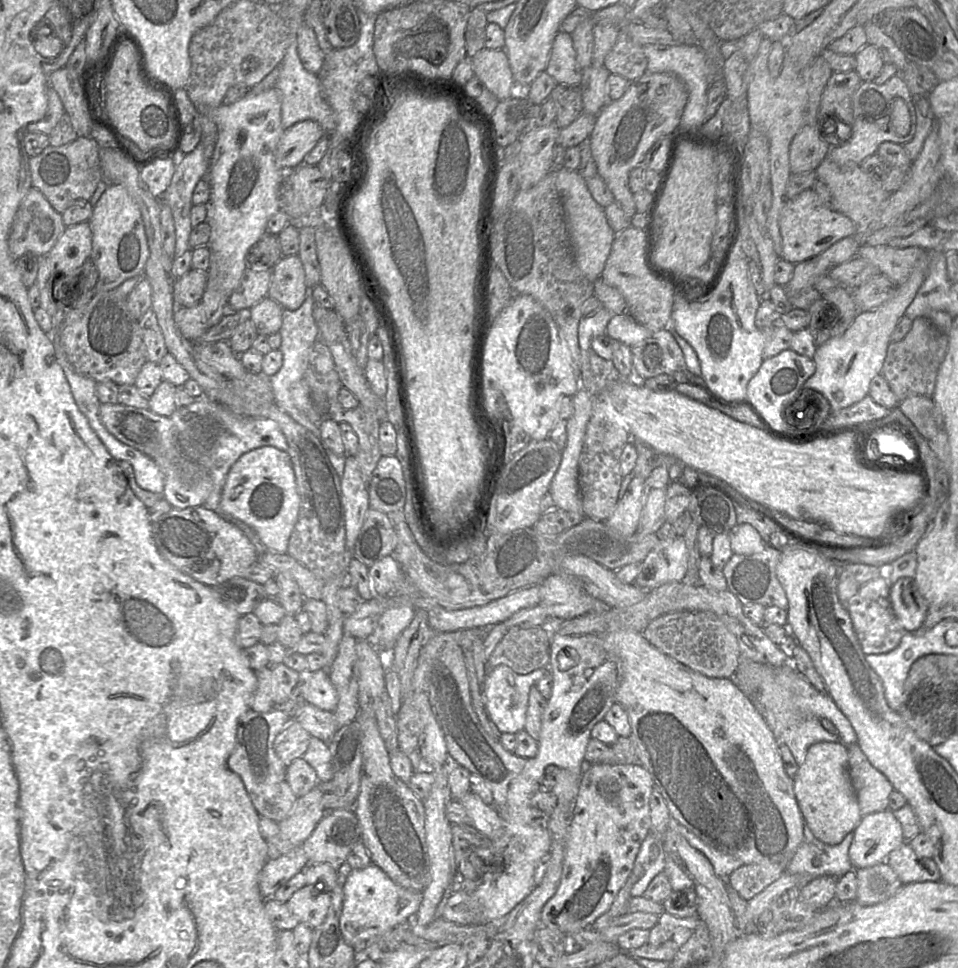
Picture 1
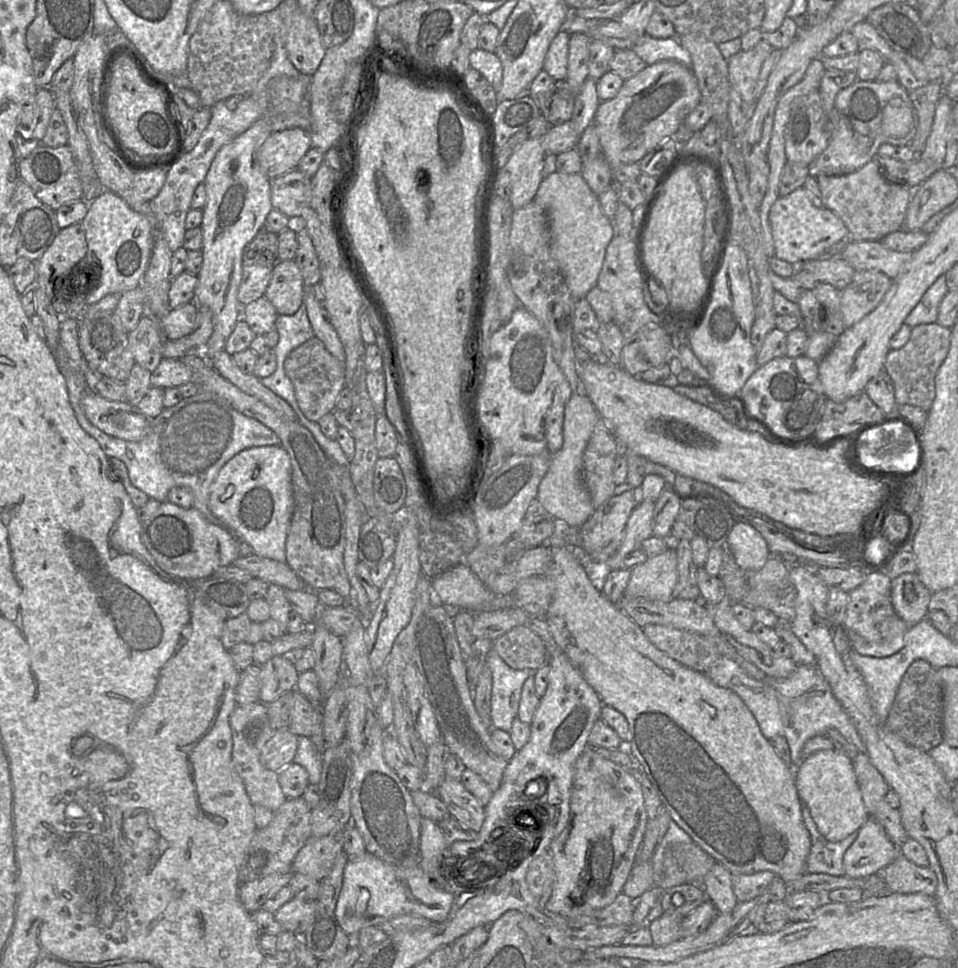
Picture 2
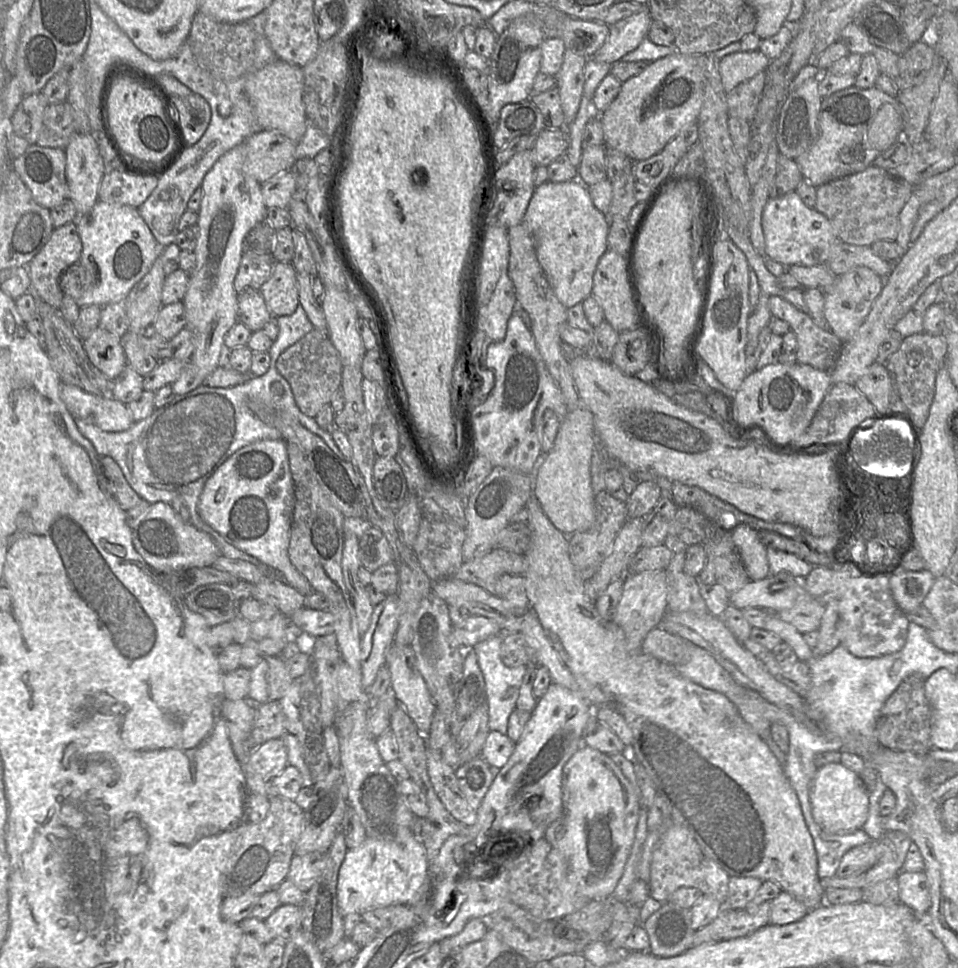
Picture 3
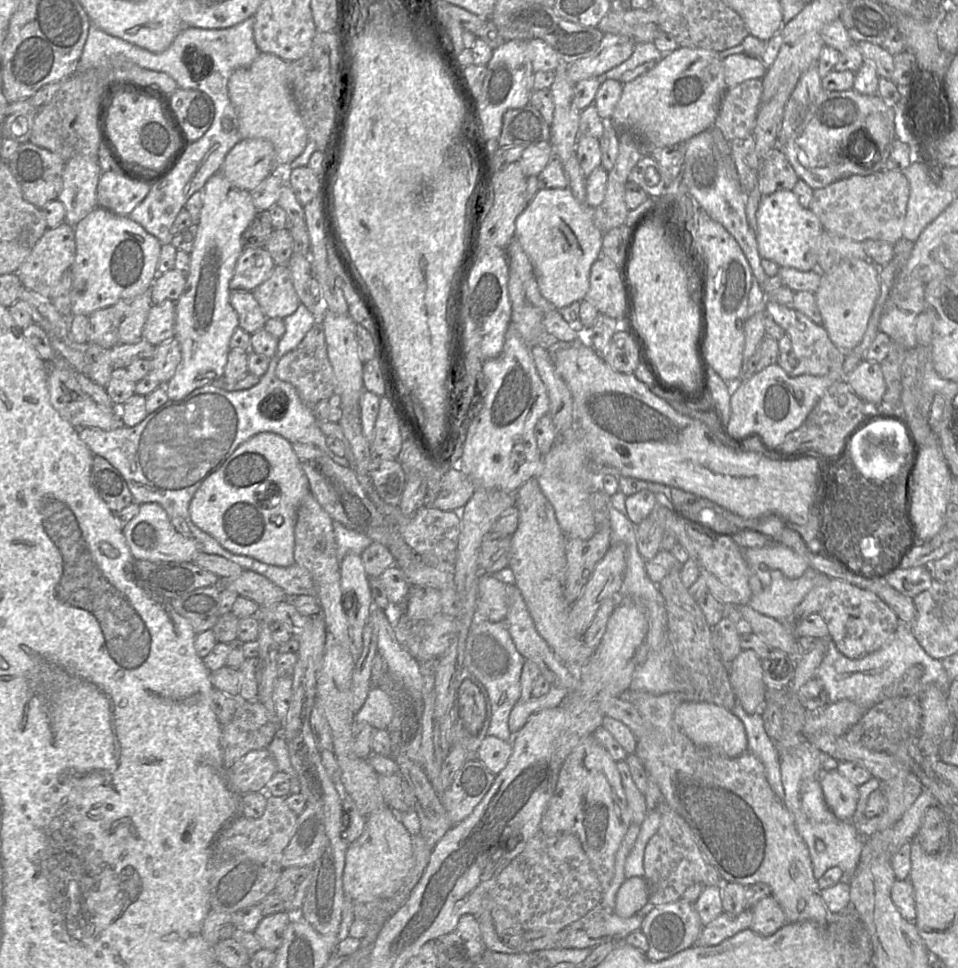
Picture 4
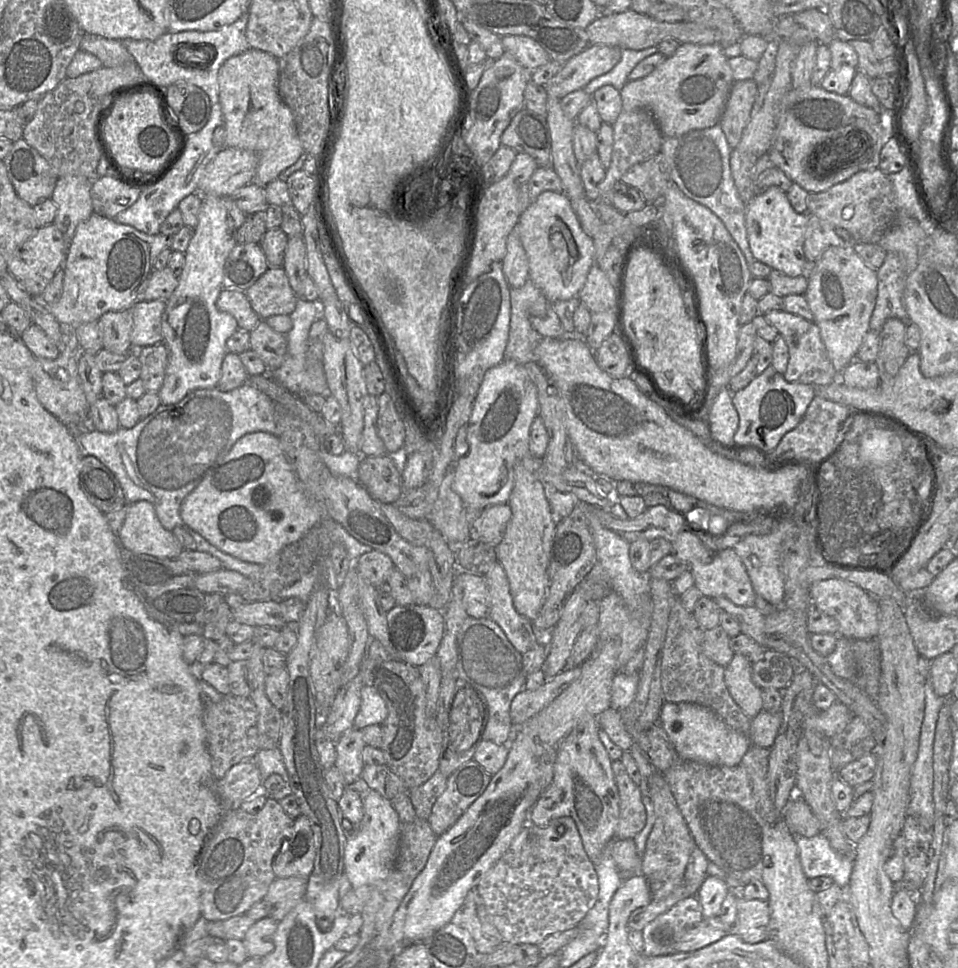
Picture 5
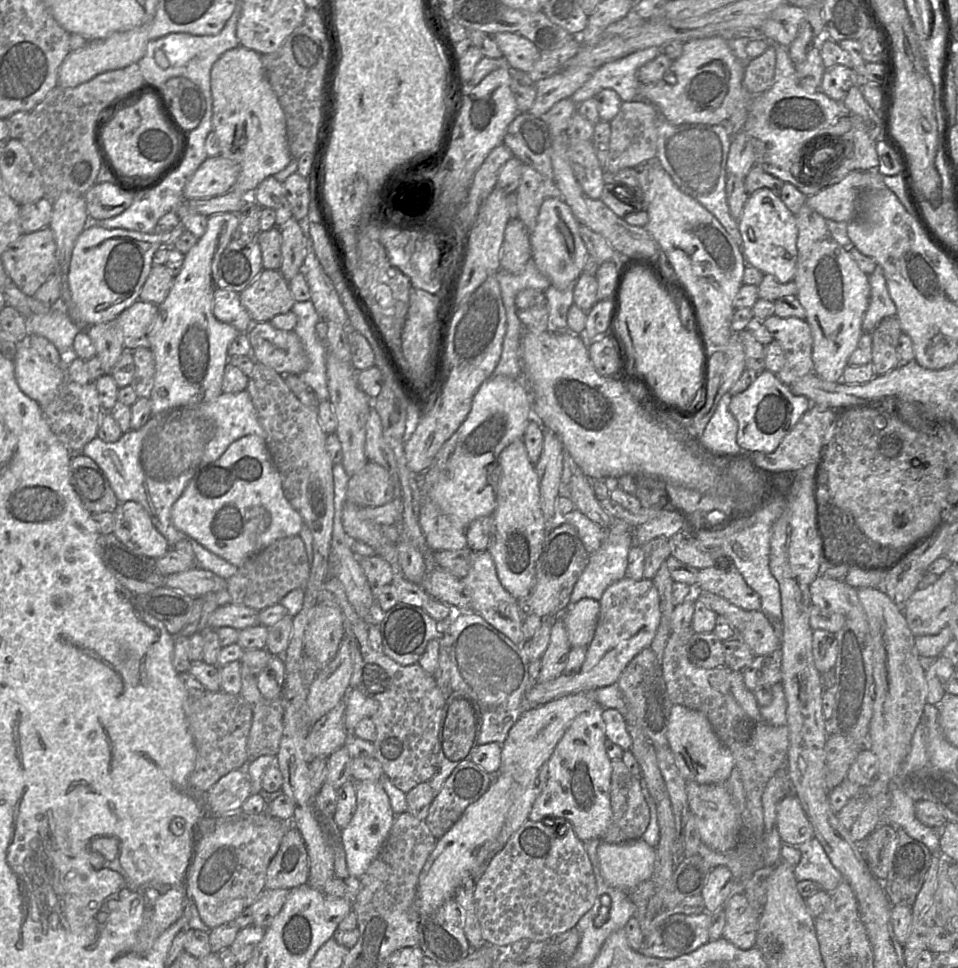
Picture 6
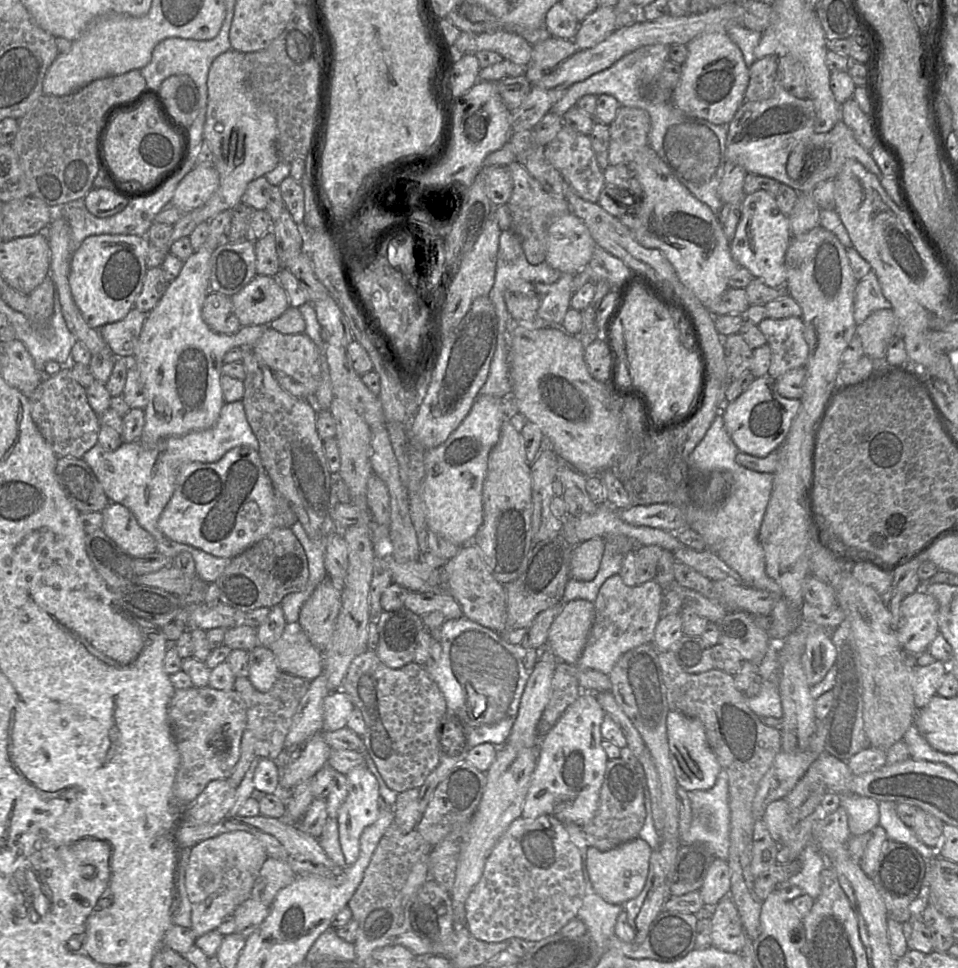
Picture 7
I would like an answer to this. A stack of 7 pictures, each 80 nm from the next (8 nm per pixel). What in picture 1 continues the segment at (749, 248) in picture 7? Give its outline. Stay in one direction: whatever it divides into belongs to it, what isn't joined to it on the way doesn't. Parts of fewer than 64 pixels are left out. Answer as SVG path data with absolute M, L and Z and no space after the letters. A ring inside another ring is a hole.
M806 189L796 197L787 200L780 212L779 227L782 236L780 258L792 264L808 260L838 240L853 236L856 232L855 223L834 207L825 206L813 189Z

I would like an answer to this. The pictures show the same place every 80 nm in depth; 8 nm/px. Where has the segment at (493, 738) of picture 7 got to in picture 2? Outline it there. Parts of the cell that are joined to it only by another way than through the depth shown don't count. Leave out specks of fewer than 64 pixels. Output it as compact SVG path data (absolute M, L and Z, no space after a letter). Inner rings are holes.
M493 648L487 654L485 666L492 673L491 711L490 719L492 728L510 732L513 720L518 717L518 708L521 699L522 686L525 680L535 674L536 670L513 669L509 667Z

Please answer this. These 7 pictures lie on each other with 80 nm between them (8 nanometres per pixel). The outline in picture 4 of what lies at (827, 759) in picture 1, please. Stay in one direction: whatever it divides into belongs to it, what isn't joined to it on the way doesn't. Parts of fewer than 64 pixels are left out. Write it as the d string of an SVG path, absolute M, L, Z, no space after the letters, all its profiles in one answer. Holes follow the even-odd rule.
M837 769L824 770L820 777L825 803L839 821L851 821L858 801L858 787Z

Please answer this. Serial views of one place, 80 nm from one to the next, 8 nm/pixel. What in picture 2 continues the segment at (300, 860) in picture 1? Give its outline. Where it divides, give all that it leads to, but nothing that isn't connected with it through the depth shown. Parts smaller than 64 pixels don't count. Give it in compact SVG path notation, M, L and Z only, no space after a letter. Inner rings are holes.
M293 871L285 874L272 874L241 885L238 892L239 899L247 911L256 912L268 898L288 885L293 875Z

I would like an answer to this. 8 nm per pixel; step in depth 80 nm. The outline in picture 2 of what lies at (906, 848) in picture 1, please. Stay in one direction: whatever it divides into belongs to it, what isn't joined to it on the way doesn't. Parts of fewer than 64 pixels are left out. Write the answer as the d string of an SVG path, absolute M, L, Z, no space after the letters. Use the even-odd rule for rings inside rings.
M901 853L882 870L882 874L891 892L935 894L937 877L934 871L929 866L914 864Z

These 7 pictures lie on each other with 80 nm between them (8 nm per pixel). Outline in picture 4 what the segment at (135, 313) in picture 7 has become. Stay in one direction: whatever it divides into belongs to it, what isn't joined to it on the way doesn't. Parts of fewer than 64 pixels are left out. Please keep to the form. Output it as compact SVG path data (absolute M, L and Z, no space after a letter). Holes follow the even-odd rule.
M176 301L154 304L143 328L142 338L157 346L174 338Z

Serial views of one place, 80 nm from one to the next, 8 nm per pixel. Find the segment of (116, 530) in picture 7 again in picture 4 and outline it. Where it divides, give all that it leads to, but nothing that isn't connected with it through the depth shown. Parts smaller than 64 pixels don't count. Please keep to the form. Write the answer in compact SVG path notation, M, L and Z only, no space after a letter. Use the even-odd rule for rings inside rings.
M157 502L140 504L138 514L123 528L135 559L153 562L191 562L200 553L196 540L176 531L163 507Z

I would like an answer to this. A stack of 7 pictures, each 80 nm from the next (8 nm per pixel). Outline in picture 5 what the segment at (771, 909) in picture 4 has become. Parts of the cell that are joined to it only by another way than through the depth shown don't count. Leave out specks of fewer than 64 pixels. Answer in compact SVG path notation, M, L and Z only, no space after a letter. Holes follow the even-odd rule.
M739 894L733 933L747 943L758 943L769 937L769 921L770 908L767 901L746 899Z

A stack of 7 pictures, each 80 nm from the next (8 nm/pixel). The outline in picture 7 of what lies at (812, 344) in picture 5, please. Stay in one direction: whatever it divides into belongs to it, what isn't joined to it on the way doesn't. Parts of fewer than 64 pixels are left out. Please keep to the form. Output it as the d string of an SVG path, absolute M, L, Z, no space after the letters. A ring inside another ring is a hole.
M801 317L765 318L757 326L771 350L768 369L770 377L776 380L789 370L805 366L808 345L804 338L804 324Z

